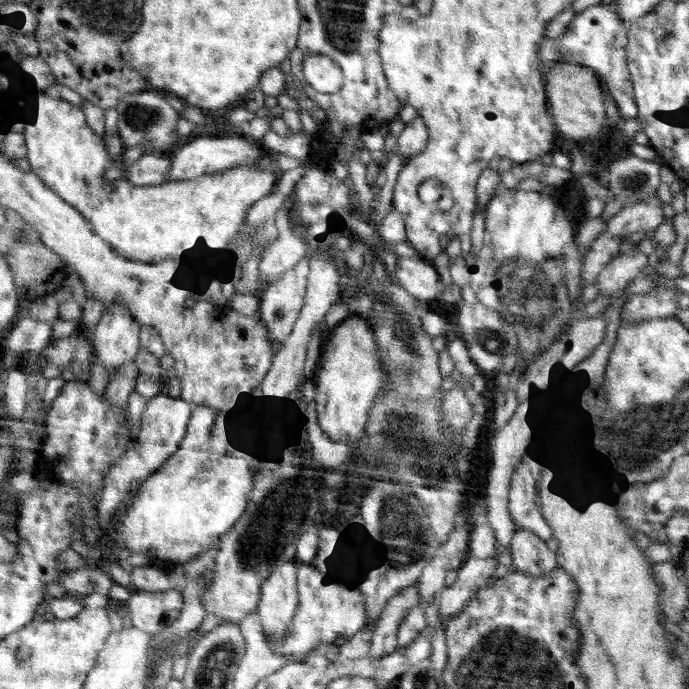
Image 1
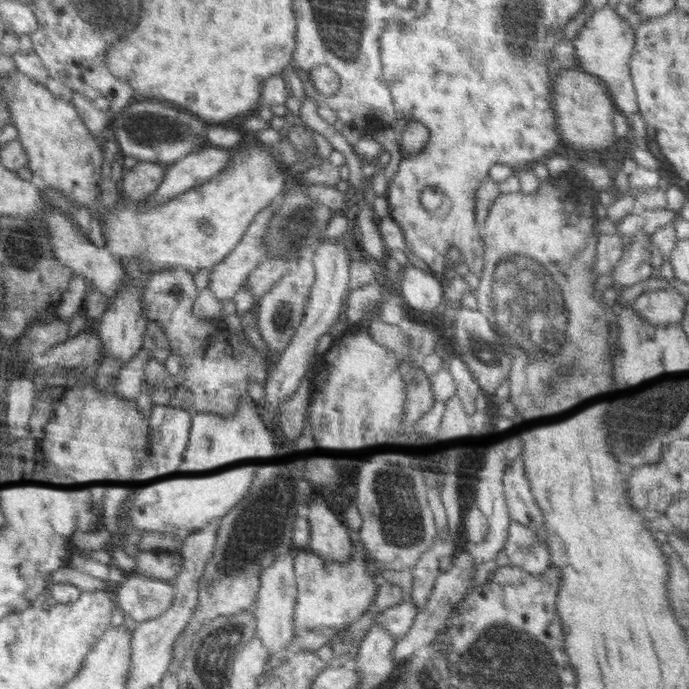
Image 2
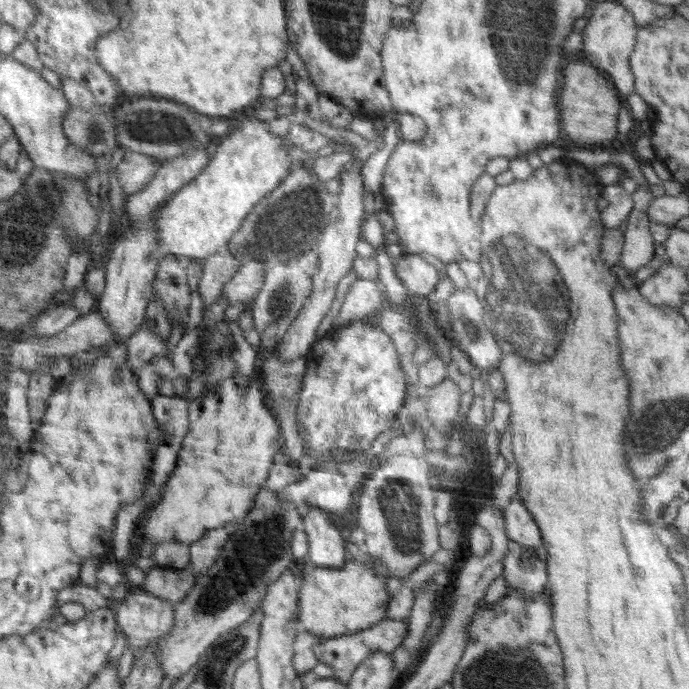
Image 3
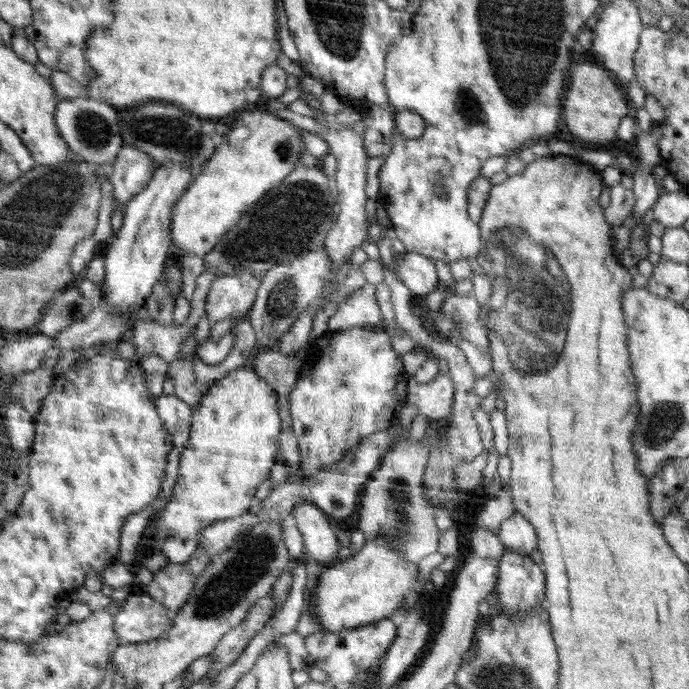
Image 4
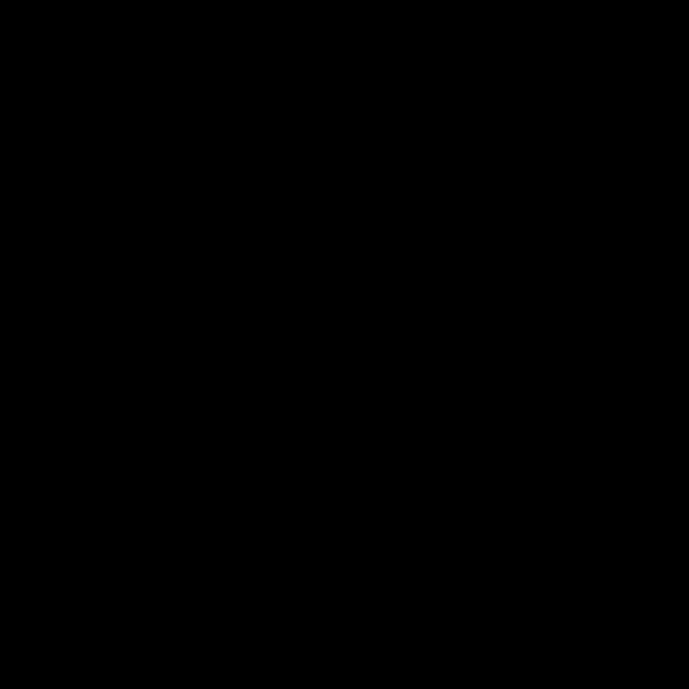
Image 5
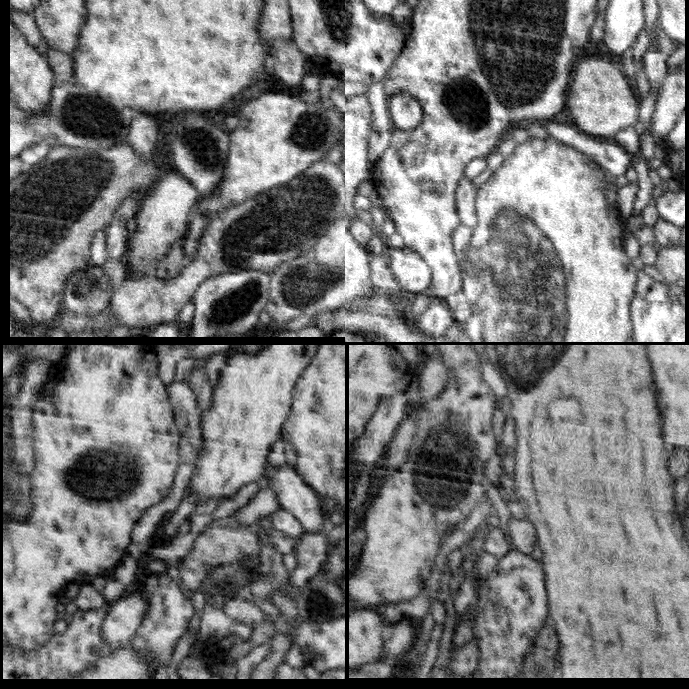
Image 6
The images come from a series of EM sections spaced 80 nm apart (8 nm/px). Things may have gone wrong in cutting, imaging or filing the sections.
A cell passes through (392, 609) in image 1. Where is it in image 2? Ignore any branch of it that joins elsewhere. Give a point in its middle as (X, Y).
(374, 660)

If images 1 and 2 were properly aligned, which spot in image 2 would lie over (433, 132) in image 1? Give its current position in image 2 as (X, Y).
(434, 137)

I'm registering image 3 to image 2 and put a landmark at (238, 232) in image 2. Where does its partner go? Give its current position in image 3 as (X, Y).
(236, 224)

